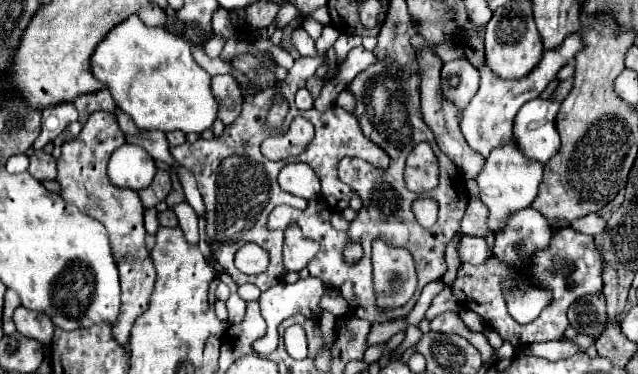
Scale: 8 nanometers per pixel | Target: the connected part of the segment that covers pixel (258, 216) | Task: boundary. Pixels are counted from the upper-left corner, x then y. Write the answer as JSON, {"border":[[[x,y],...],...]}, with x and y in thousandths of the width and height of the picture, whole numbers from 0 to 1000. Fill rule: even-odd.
{"border":[[[453,214],[439,219],[433,241],[412,241],[403,251],[390,251],[381,267],[381,305],[353,342],[350,364],[343,369],[331,369],[331,374],[309,374],[306,385],[284,385],[268,396],[271,422],[296,449],[306,476],[309,476],[309,497],[312,513],[318,524],[321,540],[321,588],[324,588],[324,652],[337,684],[337,695],[350,711],[350,722],[365,743],[365,754],[371,765],[378,759],[400,759],[406,775],[422,775],[425,765],[437,759],[447,738],[447,717],[444,717],[444,684],[440,684],[440,658],[444,658],[444,620],[425,620],[418,610],[418,578],[425,572],[425,561],[437,545],[450,545],[459,556],[481,556],[481,535],[459,524],[459,519],[447,519],[437,492],[434,492],[434,471],[437,455],[459,428],[440,428],[440,433],[425,433],[418,428],[406,390],[418,364],[437,358],[437,342],[418,342],[415,337],[415,316],[418,299],[428,278],[428,265],[434,251],[447,257],[447,222]],[[381,652],[403,652],[412,668],[422,674],[425,684],[425,706],[418,717],[415,733],[406,738],[387,738],[381,727],[375,727],[365,706],[368,674],[381,658]]]}

